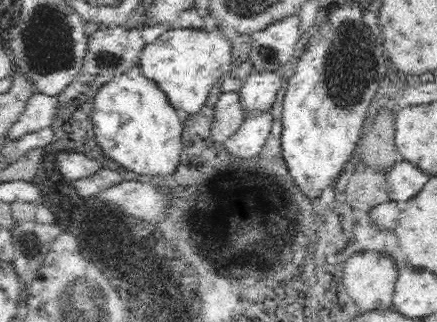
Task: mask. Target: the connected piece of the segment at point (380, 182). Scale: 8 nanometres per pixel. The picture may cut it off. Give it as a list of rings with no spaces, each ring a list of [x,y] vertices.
[[[362,166],[352,168],[352,178],[345,189],[346,203],[351,209],[362,209],[366,214],[378,204],[391,201],[386,188],[385,174]]]

